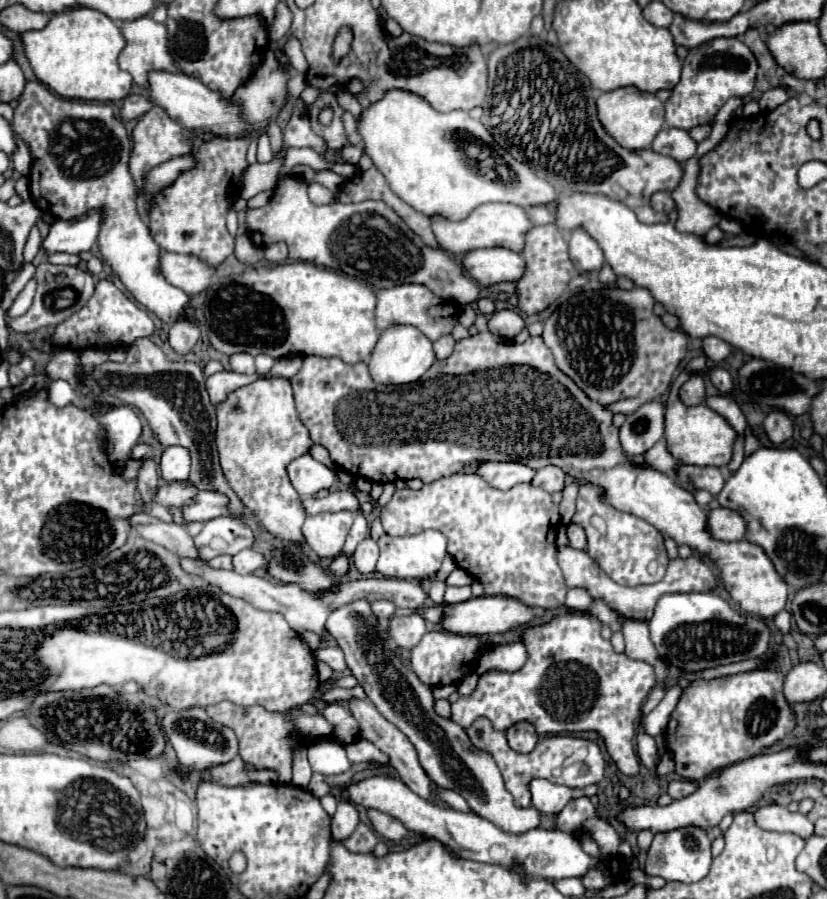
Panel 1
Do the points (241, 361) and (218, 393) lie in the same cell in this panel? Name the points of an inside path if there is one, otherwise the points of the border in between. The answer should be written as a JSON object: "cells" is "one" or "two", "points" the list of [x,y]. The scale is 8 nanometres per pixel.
{"cells":"two","points":[[227,368],[229,370],[235,371],[236,373],[246,375],[253,375],[254,373],[257,373]]}

